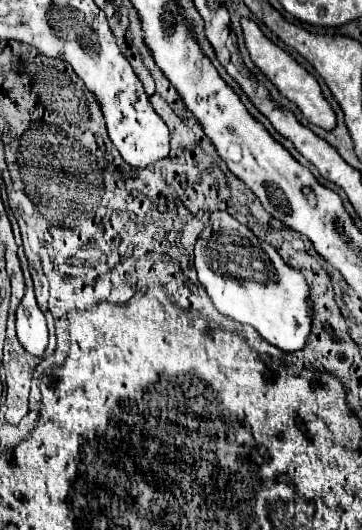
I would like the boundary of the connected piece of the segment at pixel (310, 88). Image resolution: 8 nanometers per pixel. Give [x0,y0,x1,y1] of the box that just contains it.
[241,18,337,130]

